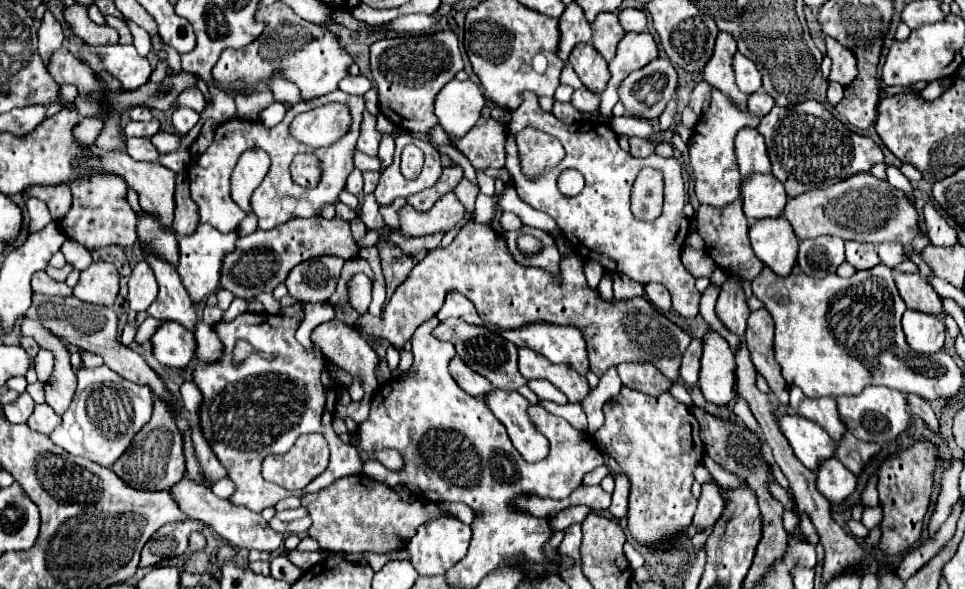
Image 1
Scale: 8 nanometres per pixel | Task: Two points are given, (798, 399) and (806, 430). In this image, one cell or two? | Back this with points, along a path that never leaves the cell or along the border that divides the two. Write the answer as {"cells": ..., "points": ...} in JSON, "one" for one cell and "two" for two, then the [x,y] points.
{"cells":"two","points":[[791,413],[818,423],[825,429],[833,441],[838,442]]}

